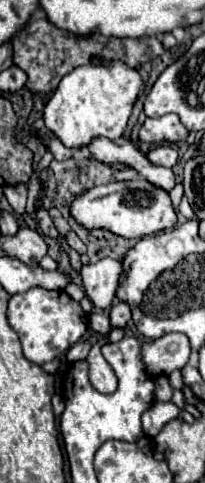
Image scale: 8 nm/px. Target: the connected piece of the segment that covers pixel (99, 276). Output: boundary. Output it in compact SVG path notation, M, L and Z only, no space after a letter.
M102 258L96 264L86 264L80 270L82 284L86 296L92 300L92 304L100 310L110 308L114 300L114 292L118 288L122 266L118 260L112 258Z

